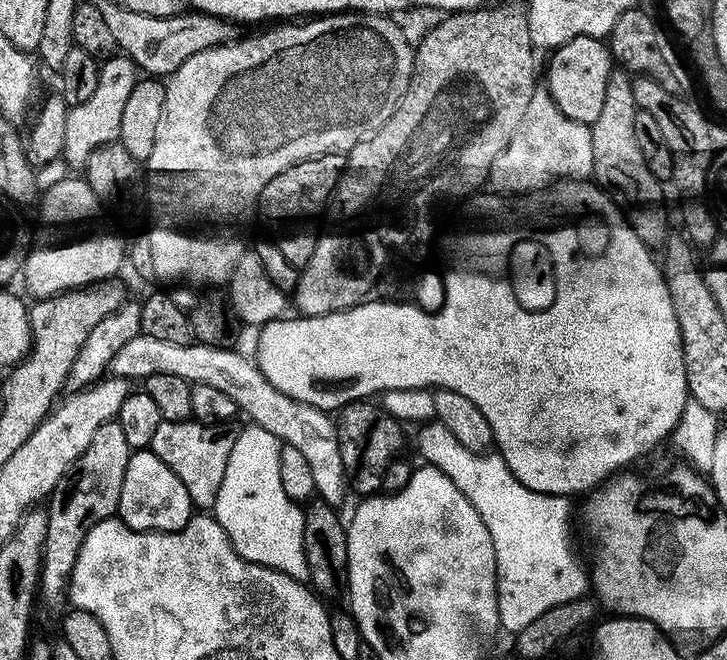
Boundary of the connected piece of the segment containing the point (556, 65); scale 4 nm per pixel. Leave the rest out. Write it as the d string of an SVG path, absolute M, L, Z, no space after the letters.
M580 36L555 49L548 60L548 84L546 90L552 101L566 118L591 125L598 122L598 114L606 102L606 82L614 67L607 43L598 37Z

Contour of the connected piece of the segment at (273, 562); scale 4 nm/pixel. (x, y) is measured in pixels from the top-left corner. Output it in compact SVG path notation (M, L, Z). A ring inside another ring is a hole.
M257 426L249 427L232 443L214 515L242 559L273 568L295 580L307 581L308 567L302 542L304 513L301 505L288 497L282 488L279 473L282 444L274 434Z

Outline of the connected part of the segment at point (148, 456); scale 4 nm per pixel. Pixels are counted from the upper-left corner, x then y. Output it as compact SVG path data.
M136 450L129 455L126 462L126 478L122 478L122 494L120 495L119 519L127 528L139 532L177 532L192 521L194 505L190 494L186 494L186 486L150 450Z

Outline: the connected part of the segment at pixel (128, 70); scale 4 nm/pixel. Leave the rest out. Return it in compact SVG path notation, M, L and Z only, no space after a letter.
M123 54L112 55L105 59L99 67L98 86L95 87L94 94L86 102L69 107L68 117L66 118L66 140L62 160L68 164L73 164L76 170L83 169L90 156L94 154L94 150L119 141L120 131L122 130L122 110L126 107L126 102L130 99L130 90L134 90L138 79L136 65Z

